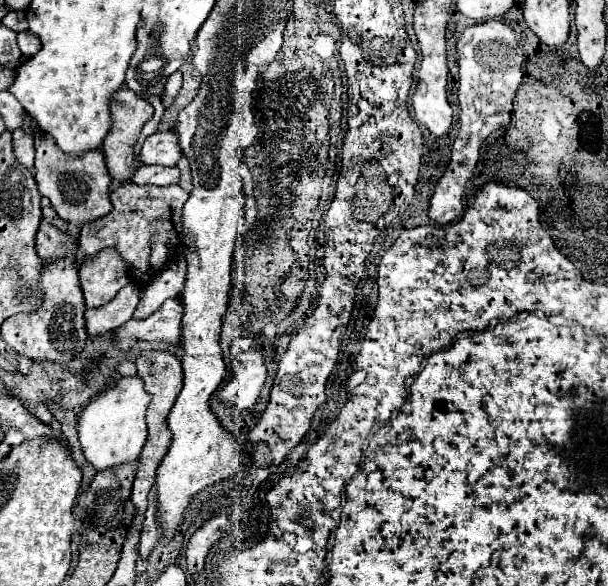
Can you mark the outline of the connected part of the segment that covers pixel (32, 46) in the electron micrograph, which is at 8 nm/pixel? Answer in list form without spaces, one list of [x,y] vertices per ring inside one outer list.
[[[29,30],[17,34],[17,44],[19,44],[19,50],[21,50],[25,56],[33,56],[33,54],[37,54],[37,52],[41,50],[39,38],[37,38],[33,32],[29,32]]]

